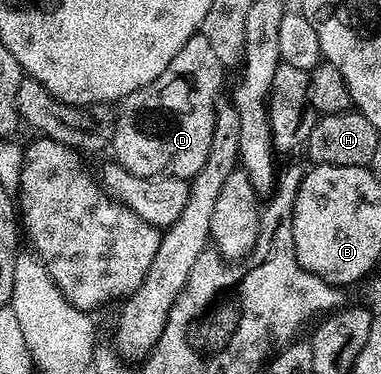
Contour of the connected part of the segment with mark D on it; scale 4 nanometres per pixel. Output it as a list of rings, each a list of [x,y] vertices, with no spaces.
[[[200,32],[192,35],[180,48],[180,52],[173,56],[162,75],[136,88],[136,92],[128,92],[128,96],[118,99],[118,115],[114,118],[114,130],[112,129],[112,151],[114,150],[116,162],[140,177],[192,179],[208,160],[215,107],[220,98],[218,93],[222,90],[222,73],[223,64],[216,56],[212,44],[208,44],[208,40]]]

